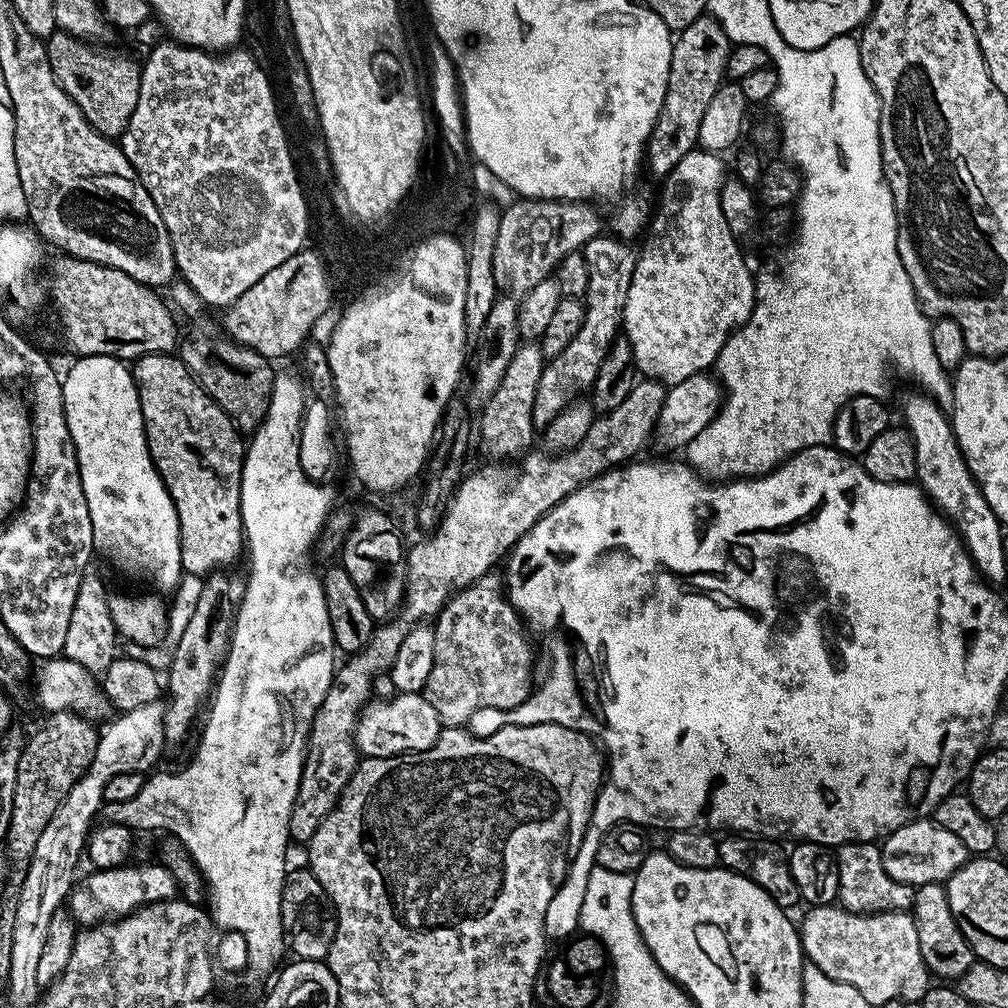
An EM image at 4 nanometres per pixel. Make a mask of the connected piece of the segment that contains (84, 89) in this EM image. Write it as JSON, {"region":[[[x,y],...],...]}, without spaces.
{"region":[[[64,31],[53,32],[47,37],[46,43],[54,78],[59,80],[62,90],[66,90],[69,98],[80,107],[86,122],[90,122],[94,130],[106,137],[123,136],[134,114],[134,106],[138,106],[141,65],[120,52],[112,52],[107,56],[96,49],[95,43],[80,40]]]}

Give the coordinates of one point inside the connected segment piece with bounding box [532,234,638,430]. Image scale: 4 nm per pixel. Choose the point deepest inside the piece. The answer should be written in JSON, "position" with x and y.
{"position":[568,376]}

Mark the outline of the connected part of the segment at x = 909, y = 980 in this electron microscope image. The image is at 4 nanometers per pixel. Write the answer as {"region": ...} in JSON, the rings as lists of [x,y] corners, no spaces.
{"region":[[[830,904],[807,909],[804,921],[799,921],[800,944],[807,963],[818,966],[826,978],[834,978],[846,986],[854,986],[866,1002],[882,1006],[895,1000],[920,1001],[930,987],[930,973],[924,965],[922,950],[918,947],[918,930],[908,912],[847,912]]]}

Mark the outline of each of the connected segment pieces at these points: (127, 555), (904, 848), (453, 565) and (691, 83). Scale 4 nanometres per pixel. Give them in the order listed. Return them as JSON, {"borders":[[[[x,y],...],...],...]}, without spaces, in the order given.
{"borders":[[[[82,356],[73,359],[72,369],[63,373],[66,423],[77,452],[82,491],[93,526],[93,546],[120,572],[149,580],[160,588],[172,588],[182,577],[180,527],[174,502],[148,453],[140,395],[133,369],[115,356]]],[[[932,818],[911,820],[909,824],[903,824],[889,836],[883,837],[880,853],[882,854],[882,866],[886,866],[886,874],[890,874],[890,878],[894,878],[898,882],[906,882],[913,886],[944,884],[970,859],[970,854],[966,850],[966,846],[962,846],[961,840],[955,834],[950,834],[950,830],[942,830],[942,826],[938,826],[935,819]]],[[[647,378],[637,379],[633,388],[626,395],[626,398],[623,399],[621,403],[614,410],[611,410],[610,413],[604,415],[597,415],[593,419],[592,425],[590,426],[590,431],[586,434],[586,438],[582,442],[578,442],[578,446],[574,446],[568,452],[558,452],[555,454],[549,454],[547,451],[539,450],[540,452],[529,451],[527,455],[519,461],[520,468],[516,469],[502,469],[502,466],[492,466],[496,468],[480,468],[477,470],[473,476],[465,475],[463,479],[459,481],[456,485],[456,491],[452,493],[452,498],[448,502],[447,508],[444,509],[444,517],[440,519],[440,523],[436,525],[435,528],[431,529],[427,533],[428,536],[425,540],[420,540],[416,545],[409,547],[406,552],[406,563],[408,566],[408,573],[406,574],[406,582],[404,583],[404,600],[400,604],[400,609],[396,611],[396,615],[392,617],[391,620],[385,620],[383,622],[377,623],[372,630],[372,637],[368,643],[367,648],[363,648],[362,651],[349,655],[348,660],[344,665],[341,663],[339,667],[335,669],[332,685],[330,690],[326,690],[326,698],[322,698],[322,702],[318,706],[318,714],[314,714],[314,722],[310,726],[310,734],[308,735],[308,749],[304,755],[304,765],[302,766],[302,778],[298,782],[298,794],[294,798],[294,806],[292,807],[292,813],[290,814],[290,822],[288,823],[288,835],[293,841],[296,840],[300,843],[300,846],[307,845],[308,841],[311,840],[312,835],[316,833],[316,827],[318,827],[322,821],[326,818],[326,814],[330,814],[330,810],[334,810],[337,799],[341,796],[342,793],[346,790],[346,786],[350,782],[350,778],[354,774],[356,765],[358,763],[358,753],[356,750],[356,745],[354,743],[356,738],[356,721],[359,717],[360,712],[364,709],[365,704],[369,703],[372,693],[372,682],[375,677],[383,677],[385,673],[389,671],[392,667],[392,663],[396,661],[396,655],[398,650],[402,650],[402,642],[406,642],[406,638],[410,634],[410,630],[416,624],[423,624],[425,622],[431,621],[433,618],[439,616],[441,610],[443,610],[444,605],[452,599],[454,595],[454,589],[467,588],[469,584],[472,584],[475,580],[480,580],[483,576],[489,575],[493,571],[492,568],[496,563],[501,563],[502,558],[507,557],[508,553],[511,552],[512,547],[519,540],[522,539],[527,532],[534,527],[554,506],[558,506],[558,502],[562,502],[570,494],[574,494],[574,490],[578,490],[586,482],[590,482],[594,478],[598,478],[604,472],[609,472],[611,468],[617,466],[624,466],[629,463],[633,458],[639,457],[636,456],[644,447],[648,444],[648,439],[653,439],[656,423],[660,417],[660,411],[664,405],[664,393],[666,391],[665,385],[661,384],[659,380],[649,380]]],[[[707,14],[700,16],[690,26],[686,26],[675,37],[670,58],[670,78],[666,98],[662,102],[660,117],[656,119],[654,130],[648,139],[646,168],[659,178],[667,178],[697,147],[699,127],[710,100],[719,90],[726,76],[728,56],[734,45],[728,39],[726,30],[716,19]]]]}

